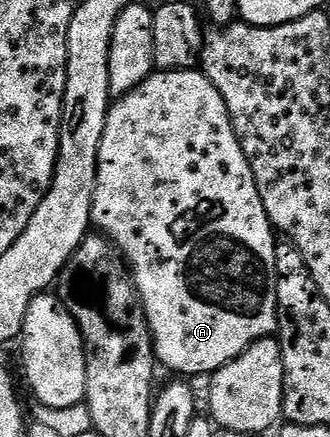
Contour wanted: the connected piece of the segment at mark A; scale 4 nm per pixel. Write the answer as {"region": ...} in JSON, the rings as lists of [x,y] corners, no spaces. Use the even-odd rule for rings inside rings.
{"region":[[[200,69],[157,71],[143,80],[134,91],[120,96],[110,106],[103,141],[99,145],[92,226],[117,246],[121,256],[128,263],[133,276],[133,284],[137,286],[137,292],[149,322],[149,333],[153,336],[153,354],[157,356],[158,364],[162,368],[166,367],[167,370],[174,371],[174,376],[212,376],[213,372],[243,354],[255,341],[268,339],[278,330],[277,294],[275,293],[277,284],[275,249],[278,240],[273,239],[275,228],[263,209],[263,201],[259,197],[259,189],[255,185],[251,165],[233,131],[227,105],[219,89],[211,85],[204,71]]]}

